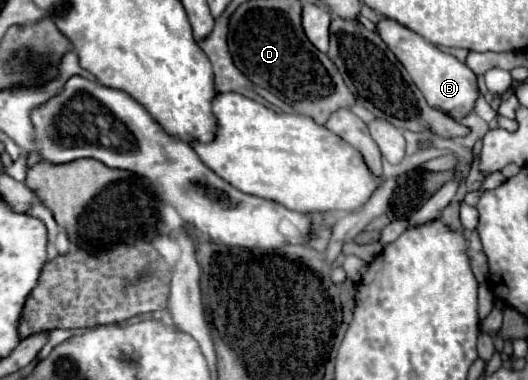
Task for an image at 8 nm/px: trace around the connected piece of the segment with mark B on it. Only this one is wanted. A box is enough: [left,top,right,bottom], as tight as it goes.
[377,17,479,119]

